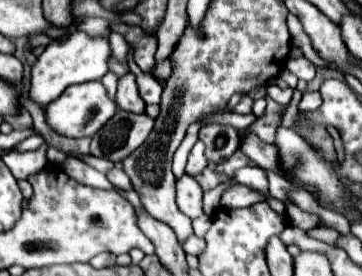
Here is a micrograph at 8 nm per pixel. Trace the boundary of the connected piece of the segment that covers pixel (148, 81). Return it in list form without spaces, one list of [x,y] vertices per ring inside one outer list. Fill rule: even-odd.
[[[129,49],[129,69],[136,77],[137,87],[139,87],[139,95],[141,99],[149,105],[149,103],[159,103],[159,93],[161,93],[161,83],[151,75],[141,71],[139,66],[135,63],[133,57],[133,50]]]

